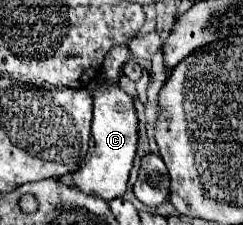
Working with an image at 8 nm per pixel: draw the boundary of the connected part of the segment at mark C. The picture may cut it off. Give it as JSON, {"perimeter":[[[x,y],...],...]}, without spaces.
{"perimeter":[[[101,77],[89,85],[89,91],[93,91],[91,133],[95,139],[95,149],[91,159],[73,173],[73,187],[77,187],[87,195],[95,195],[105,201],[111,201],[123,197],[127,191],[127,179],[137,151],[137,115],[135,115],[133,99],[117,83],[109,85]]]}

